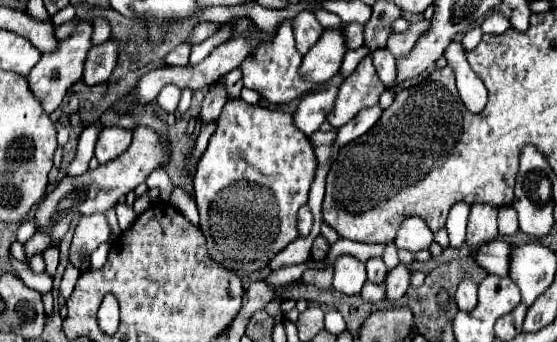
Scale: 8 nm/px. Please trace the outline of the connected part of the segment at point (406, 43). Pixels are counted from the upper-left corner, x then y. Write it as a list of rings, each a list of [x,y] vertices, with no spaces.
[[[418,21],[418,23],[412,23],[408,31],[404,33],[392,33],[392,37],[388,39],[388,51],[396,57],[396,59],[402,59],[406,57],[414,43],[418,41],[418,37],[424,33],[424,29],[428,29],[428,21]]]

